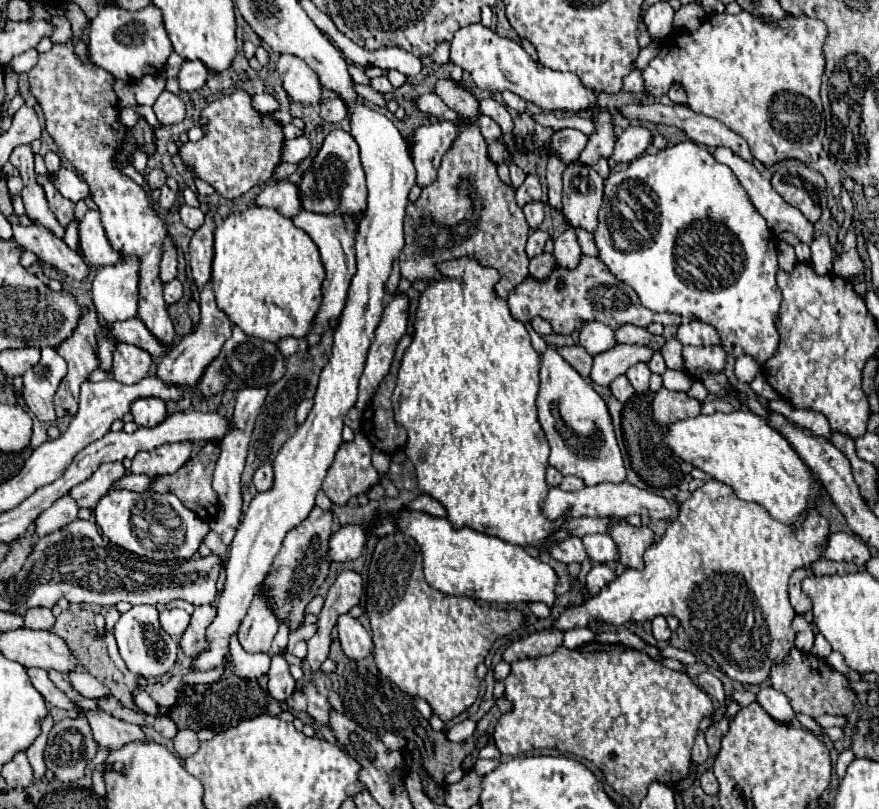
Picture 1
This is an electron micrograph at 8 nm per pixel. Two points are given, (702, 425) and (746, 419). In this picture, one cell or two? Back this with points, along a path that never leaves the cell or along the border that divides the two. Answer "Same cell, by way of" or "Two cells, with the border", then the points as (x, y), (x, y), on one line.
Same cell, by way of (727, 422)

